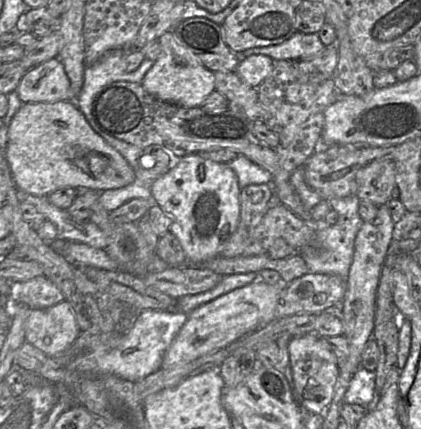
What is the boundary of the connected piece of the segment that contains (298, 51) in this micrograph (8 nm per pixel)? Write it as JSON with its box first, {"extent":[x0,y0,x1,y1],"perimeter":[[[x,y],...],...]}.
{"extent":[239,31,325,61],"perimeter":[[[296,31],[288,40],[278,45],[255,47],[239,54],[239,61],[251,55],[266,55],[274,61],[301,60],[316,56],[325,49],[318,33]]]}

